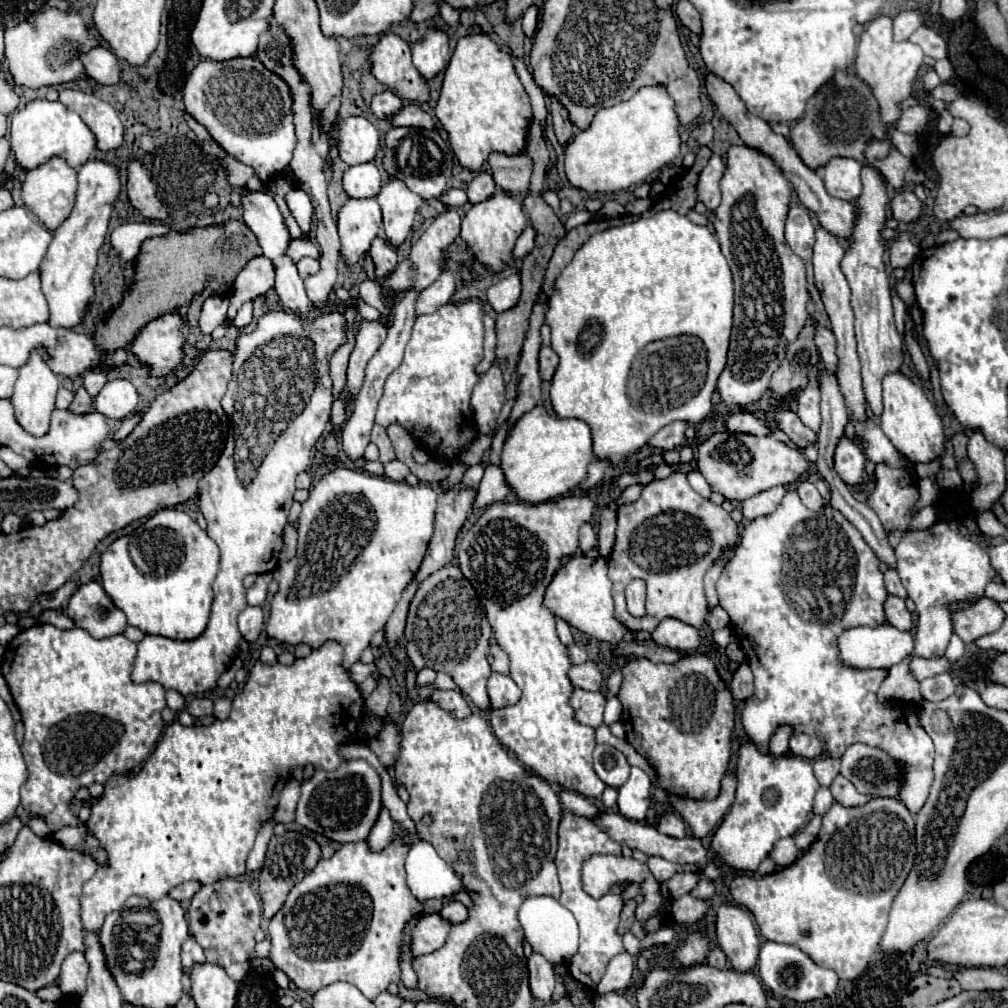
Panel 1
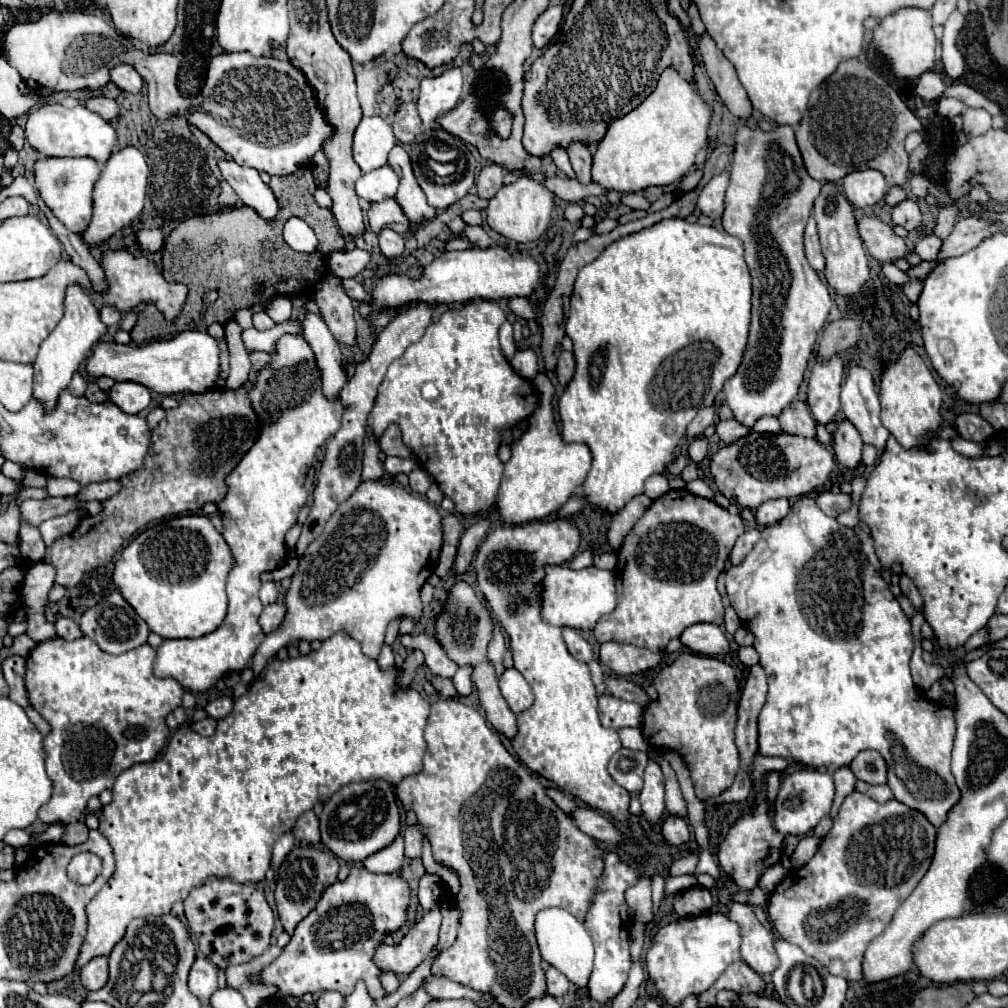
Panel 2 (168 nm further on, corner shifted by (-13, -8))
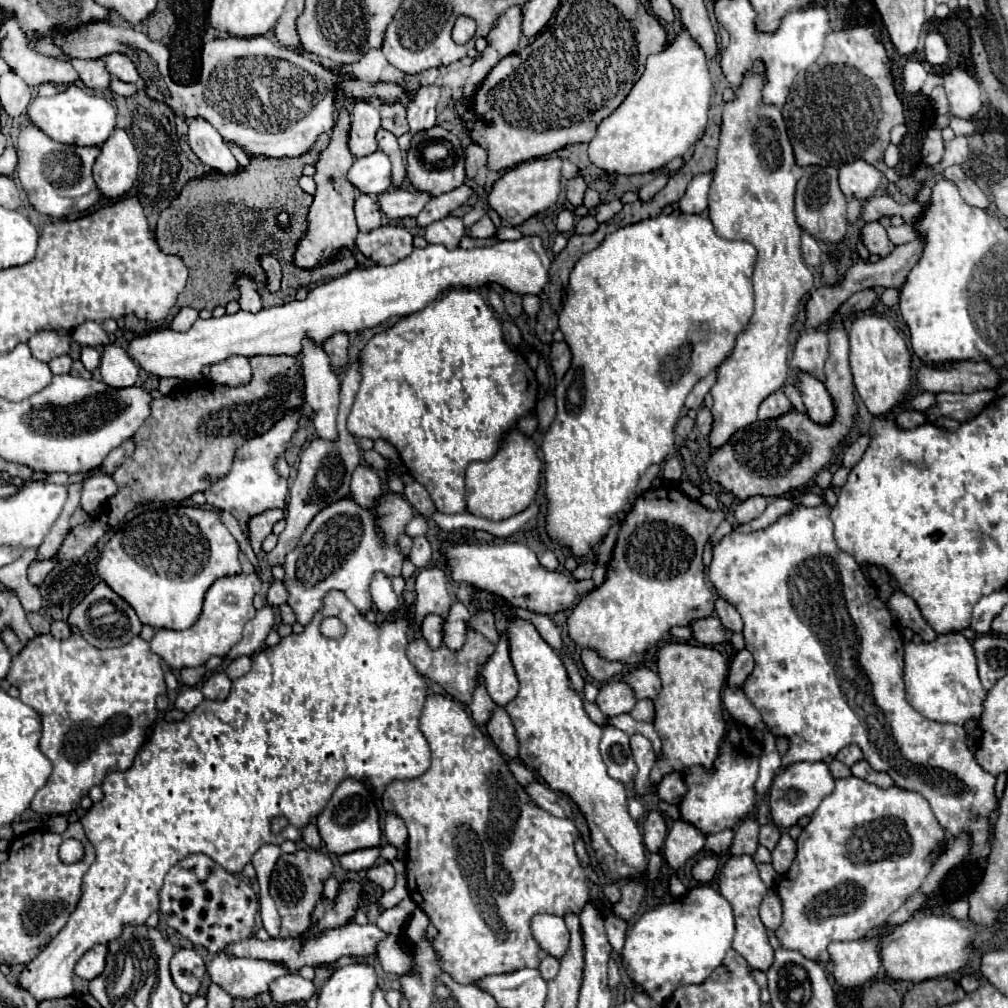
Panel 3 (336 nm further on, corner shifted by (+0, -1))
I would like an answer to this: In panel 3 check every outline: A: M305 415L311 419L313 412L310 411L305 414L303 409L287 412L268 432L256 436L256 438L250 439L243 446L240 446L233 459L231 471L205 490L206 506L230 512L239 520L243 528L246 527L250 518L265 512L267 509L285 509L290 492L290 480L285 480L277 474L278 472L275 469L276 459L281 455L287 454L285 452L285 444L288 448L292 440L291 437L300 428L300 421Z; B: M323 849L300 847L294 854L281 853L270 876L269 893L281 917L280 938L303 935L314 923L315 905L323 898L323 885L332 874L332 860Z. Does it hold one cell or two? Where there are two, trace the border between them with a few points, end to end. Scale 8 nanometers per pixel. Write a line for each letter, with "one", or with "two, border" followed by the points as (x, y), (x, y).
A: one
B: one

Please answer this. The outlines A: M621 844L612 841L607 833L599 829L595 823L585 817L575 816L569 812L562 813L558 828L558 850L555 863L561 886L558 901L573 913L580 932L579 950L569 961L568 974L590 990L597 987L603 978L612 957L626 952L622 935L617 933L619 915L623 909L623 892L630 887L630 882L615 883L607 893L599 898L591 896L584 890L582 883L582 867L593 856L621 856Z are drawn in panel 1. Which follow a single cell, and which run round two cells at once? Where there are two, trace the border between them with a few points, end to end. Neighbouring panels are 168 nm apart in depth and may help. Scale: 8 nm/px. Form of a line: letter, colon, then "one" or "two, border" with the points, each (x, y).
A: one

